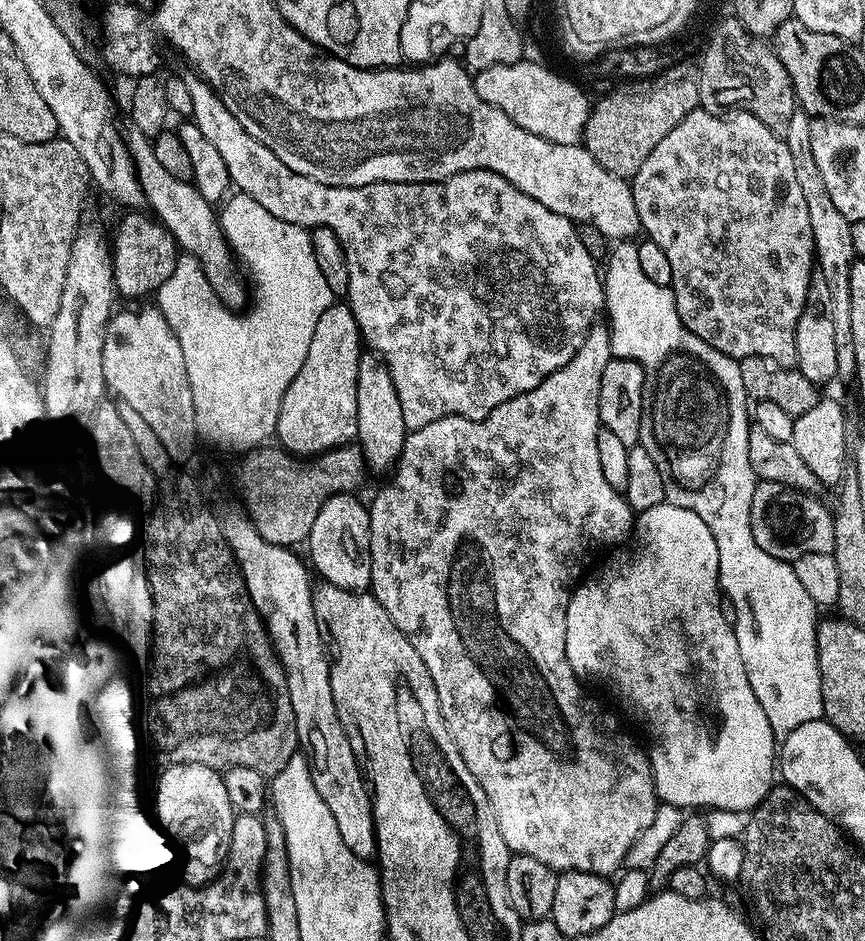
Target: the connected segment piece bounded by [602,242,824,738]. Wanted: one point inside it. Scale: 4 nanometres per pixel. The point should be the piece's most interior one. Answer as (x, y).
(775, 622)

